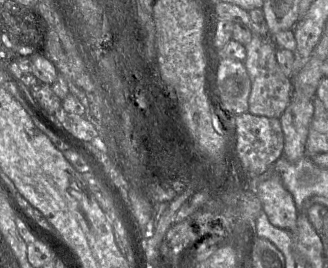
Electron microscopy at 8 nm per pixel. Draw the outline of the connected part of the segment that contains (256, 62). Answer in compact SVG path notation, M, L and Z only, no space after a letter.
M253 35L245 48L246 59L244 64L251 81L248 112L253 115L280 118L291 100L292 81L282 72L277 62L277 46L270 36Z

